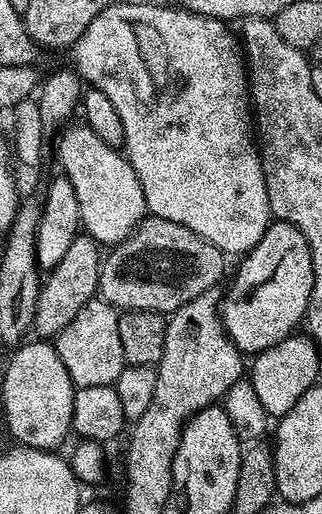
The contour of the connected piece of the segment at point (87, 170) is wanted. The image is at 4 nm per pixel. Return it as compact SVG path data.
M85 123L75 128L66 126L57 133L58 164L61 175L72 182L76 190L76 202L80 202L81 227L85 235L97 240L99 245L113 246L127 240L134 229L146 219L148 209L144 190L140 190L140 178L132 170L130 161L119 149L108 146L96 138L96 134Z

